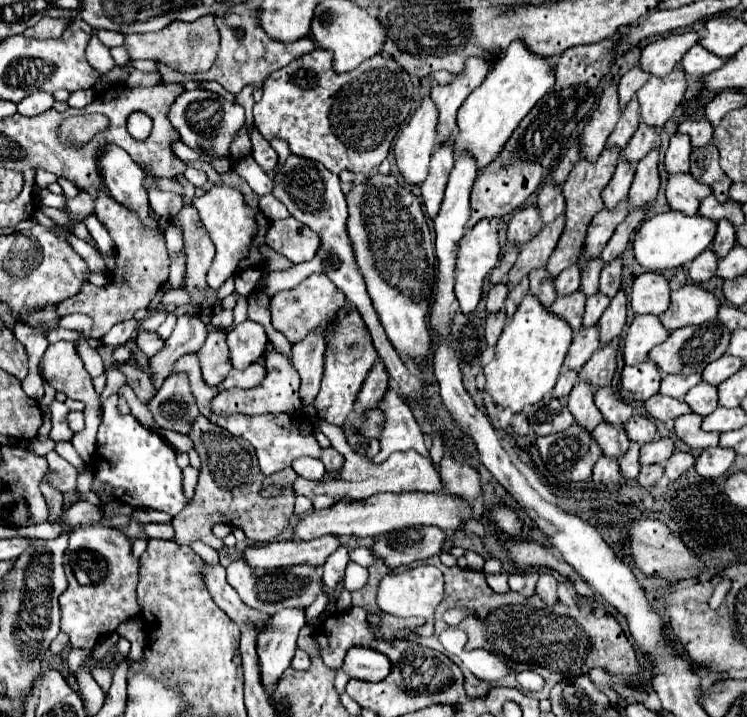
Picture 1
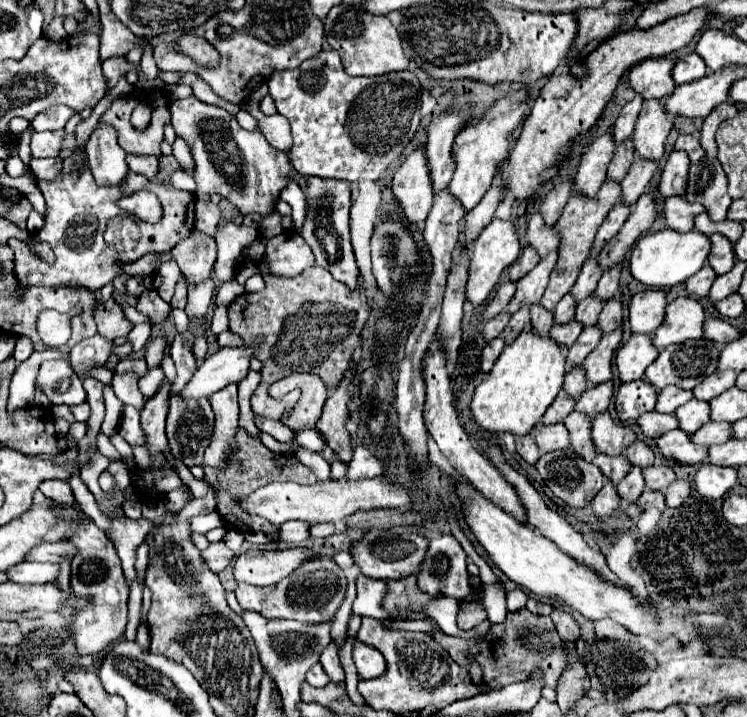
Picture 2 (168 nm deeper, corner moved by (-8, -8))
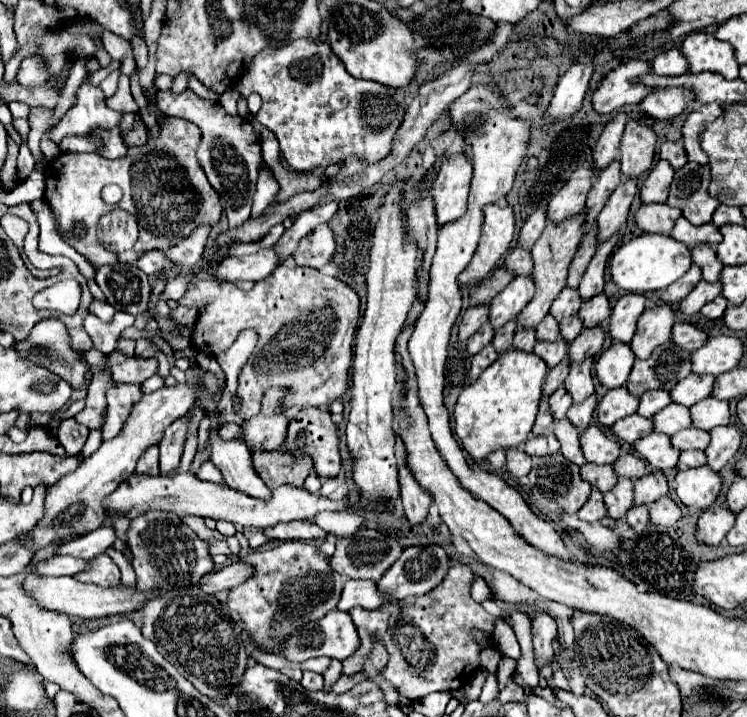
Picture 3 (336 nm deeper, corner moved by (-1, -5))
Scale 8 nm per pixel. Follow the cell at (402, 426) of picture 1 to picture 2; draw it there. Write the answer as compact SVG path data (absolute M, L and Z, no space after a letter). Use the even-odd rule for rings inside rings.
M357 446L353 452L353 460L347 466L347 480L363 480L363 478L375 478L381 476L383 464L365 448Z

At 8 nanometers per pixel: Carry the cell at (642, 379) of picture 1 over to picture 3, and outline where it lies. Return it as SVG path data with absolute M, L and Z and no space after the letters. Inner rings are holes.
M626 387L610 389L598 405L598 421L606 427L612 427L618 419L636 413L640 399L634 397Z

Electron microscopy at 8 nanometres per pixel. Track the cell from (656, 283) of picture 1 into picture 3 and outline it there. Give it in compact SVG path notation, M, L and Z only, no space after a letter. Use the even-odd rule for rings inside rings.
M628 293L628 295L620 297L616 307L612 309L612 315L610 315L610 335L616 341L630 343L632 335L636 333L638 317L644 313L644 309L646 309L644 295Z

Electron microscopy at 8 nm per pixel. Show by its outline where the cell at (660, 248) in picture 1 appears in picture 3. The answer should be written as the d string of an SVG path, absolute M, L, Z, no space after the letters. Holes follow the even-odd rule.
M644 233L640 237L630 239L622 247L618 247L610 259L610 275L614 283L628 293L646 293L658 291L672 285L692 267L690 247L658 233Z

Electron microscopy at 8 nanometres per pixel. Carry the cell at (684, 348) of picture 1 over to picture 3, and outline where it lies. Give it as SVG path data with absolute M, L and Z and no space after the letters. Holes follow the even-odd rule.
M668 341L652 351L648 359L636 359L628 377L628 389L640 397L650 389L672 391L678 381L692 373L690 351L680 349L674 341Z

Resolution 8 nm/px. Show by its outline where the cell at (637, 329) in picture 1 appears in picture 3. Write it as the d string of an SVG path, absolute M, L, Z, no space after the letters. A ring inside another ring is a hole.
M612 343L596 361L596 375L600 379L602 385L606 385L608 389L616 389L622 387L632 371L636 355L632 353L628 343Z

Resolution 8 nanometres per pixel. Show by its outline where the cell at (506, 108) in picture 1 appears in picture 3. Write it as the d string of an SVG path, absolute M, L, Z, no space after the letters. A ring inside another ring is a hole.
M464 153L442 155L442 165L434 181L434 201L438 225L446 225L466 213L472 181L472 161Z

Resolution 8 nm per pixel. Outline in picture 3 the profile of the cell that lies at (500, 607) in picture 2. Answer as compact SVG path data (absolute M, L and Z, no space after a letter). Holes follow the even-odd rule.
M496 619L496 625L494 625L494 643L498 645L498 649L506 655L506 657L512 657L512 659L520 659L520 645L516 641L516 635L510 627L510 623L506 619Z

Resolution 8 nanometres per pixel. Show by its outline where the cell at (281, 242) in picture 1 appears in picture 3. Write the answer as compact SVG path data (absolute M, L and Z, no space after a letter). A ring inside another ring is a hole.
M274 247L260 249L252 255L240 255L240 257L228 257L224 259L218 269L216 277L234 283L236 279L248 279L248 281L260 281L274 273L274 269L280 265L280 257Z

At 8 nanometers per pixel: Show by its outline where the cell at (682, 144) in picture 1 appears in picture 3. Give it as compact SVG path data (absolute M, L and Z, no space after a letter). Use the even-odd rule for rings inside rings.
M660 159L656 163L656 167L650 171L650 175L646 177L642 189L640 189L640 197L642 203L660 203L668 199L668 191L670 191L670 183L674 179L674 167Z

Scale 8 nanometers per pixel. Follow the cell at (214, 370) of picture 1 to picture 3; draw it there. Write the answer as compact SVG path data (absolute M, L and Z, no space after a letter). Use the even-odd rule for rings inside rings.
M218 409L210 413L210 421L212 421L210 435L208 435L210 461L222 471L224 483L252 497L270 497L270 489L264 485L264 481L256 475L252 467L252 459L246 443L242 439L226 441L218 435L218 429L222 425Z

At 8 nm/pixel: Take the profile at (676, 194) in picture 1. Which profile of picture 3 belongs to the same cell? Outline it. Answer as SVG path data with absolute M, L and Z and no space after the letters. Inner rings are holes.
M648 203L636 211L636 223L646 233L670 235L680 215L680 209L674 209L668 203Z

